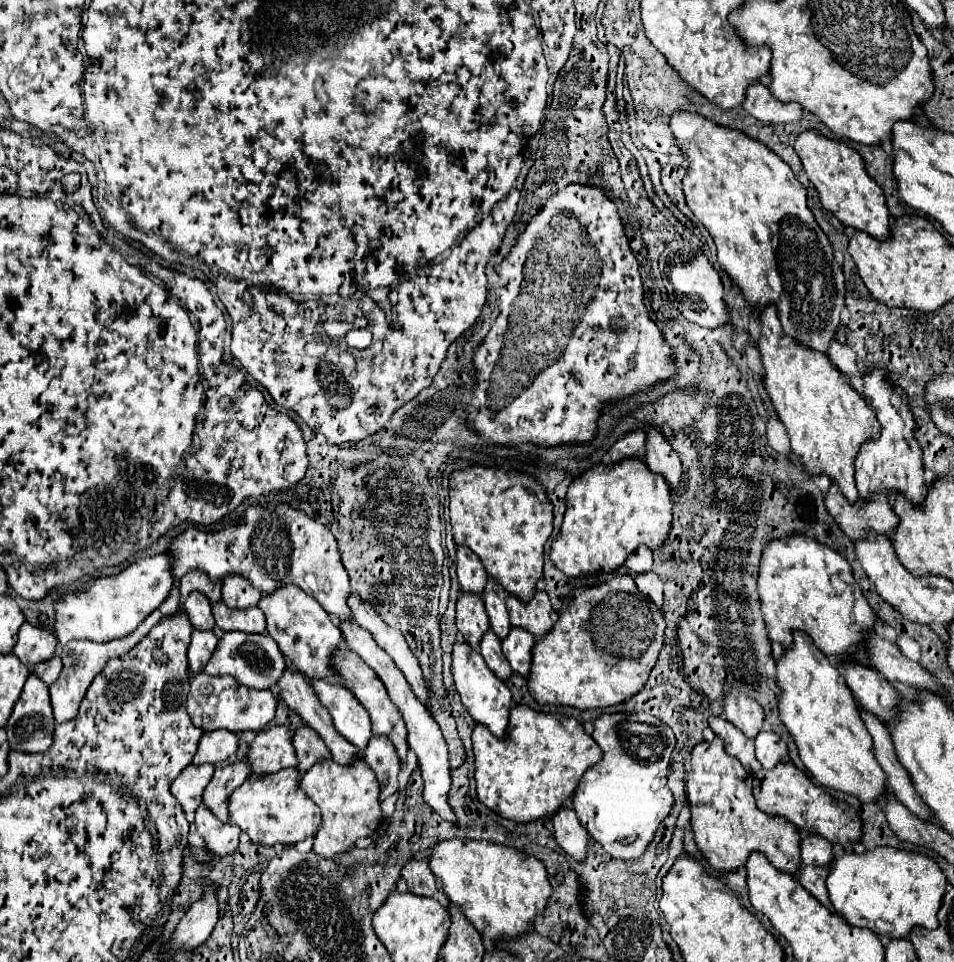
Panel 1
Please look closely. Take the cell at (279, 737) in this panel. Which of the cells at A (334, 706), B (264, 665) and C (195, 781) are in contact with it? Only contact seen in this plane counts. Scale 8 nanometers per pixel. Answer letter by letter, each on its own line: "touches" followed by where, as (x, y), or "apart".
A: apart
B: apart
C: apart

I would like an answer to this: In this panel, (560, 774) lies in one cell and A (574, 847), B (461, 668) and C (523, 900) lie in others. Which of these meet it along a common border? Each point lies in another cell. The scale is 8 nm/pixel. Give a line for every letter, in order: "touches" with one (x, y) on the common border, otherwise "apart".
A: touches (560, 809)
B: touches (492, 733)
C: apart

